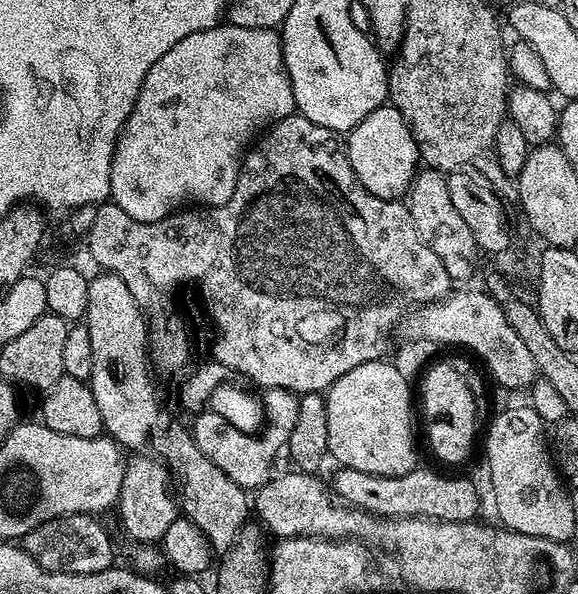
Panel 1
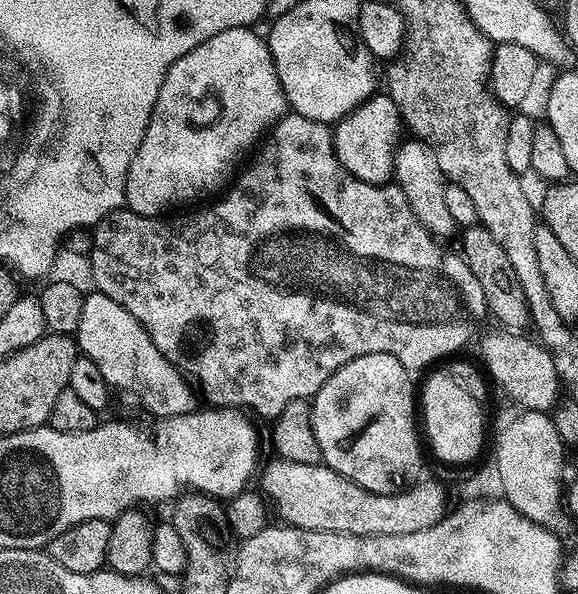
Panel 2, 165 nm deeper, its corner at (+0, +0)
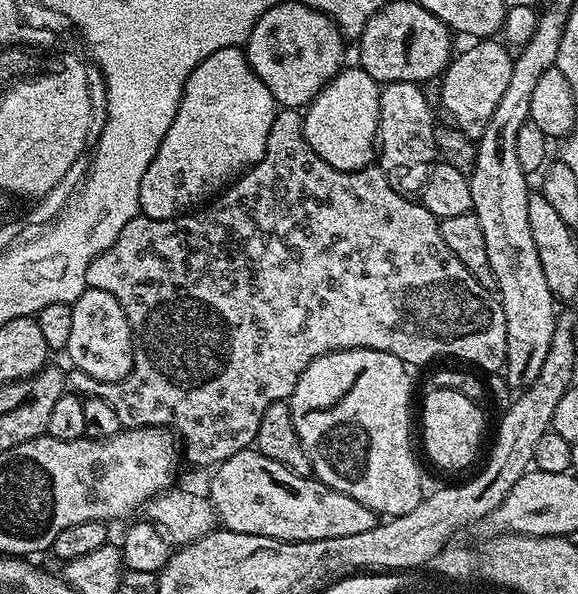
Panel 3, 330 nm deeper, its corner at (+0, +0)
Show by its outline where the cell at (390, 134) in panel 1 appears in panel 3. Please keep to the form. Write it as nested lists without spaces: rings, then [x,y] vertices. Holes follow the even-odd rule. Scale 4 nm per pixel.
[[[348,66],[307,105],[304,137],[322,162],[343,172],[357,172],[373,163],[380,130],[380,89],[381,85],[360,66]]]

